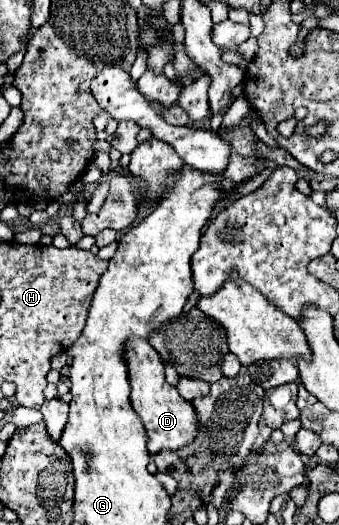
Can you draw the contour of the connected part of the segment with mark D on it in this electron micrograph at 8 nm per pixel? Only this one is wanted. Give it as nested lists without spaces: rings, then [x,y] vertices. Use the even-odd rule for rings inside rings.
[[[131,336],[123,344],[123,358],[127,364],[129,384],[131,384],[131,406],[139,414],[145,434],[147,434],[147,450],[151,456],[163,448],[183,448],[195,438],[195,410],[193,404],[183,400],[177,392],[177,388],[169,386],[163,372],[163,362],[159,360],[159,354],[147,344],[145,338]]]

